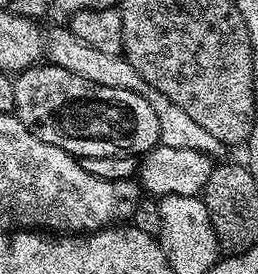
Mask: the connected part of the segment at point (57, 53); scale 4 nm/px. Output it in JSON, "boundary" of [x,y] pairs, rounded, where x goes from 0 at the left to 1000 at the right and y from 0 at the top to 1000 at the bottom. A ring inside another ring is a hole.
{"boundary":[[[264,95],[205,102],[194,117],[186,106],[174,131],[171,215],[194,234],[275,255],[275,270],[306,270],[306,285],[337,285],[337,299],[384,299],[384,314],[508,328],[508,343],[539,343],[570,358],[570,372],[585,372],[585,401],[601,401],[616,431],[624,526],[678,533],[694,547],[771,547],[814,577],[857,577],[841,569],[880,555],[876,526],[849,518],[833,489],[802,489],[802,474],[787,474],[787,460],[771,460],[756,431],[736,431],[705,394],[678,387],[678,372],[663,372],[647,343],[585,314],[585,299],[570,299],[570,285],[554,285],[554,270],[539,270],[539,255],[523,255],[523,241],[508,241],[508,226],[488,219],[481,201],[411,197],[399,182],[364,182],[357,168],[337,168],[337,153],[291,139],[291,124],[275,124]]]}

